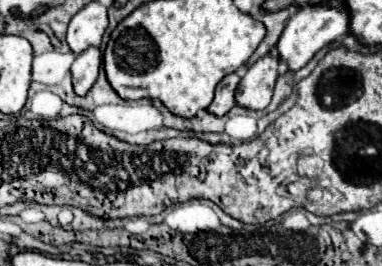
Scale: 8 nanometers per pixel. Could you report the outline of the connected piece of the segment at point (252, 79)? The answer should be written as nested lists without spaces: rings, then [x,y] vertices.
[[[269,52],[263,58],[259,58],[253,66],[249,66],[237,86],[235,94],[237,104],[249,110],[265,110],[267,104],[271,102],[281,64],[283,62],[279,54]]]

